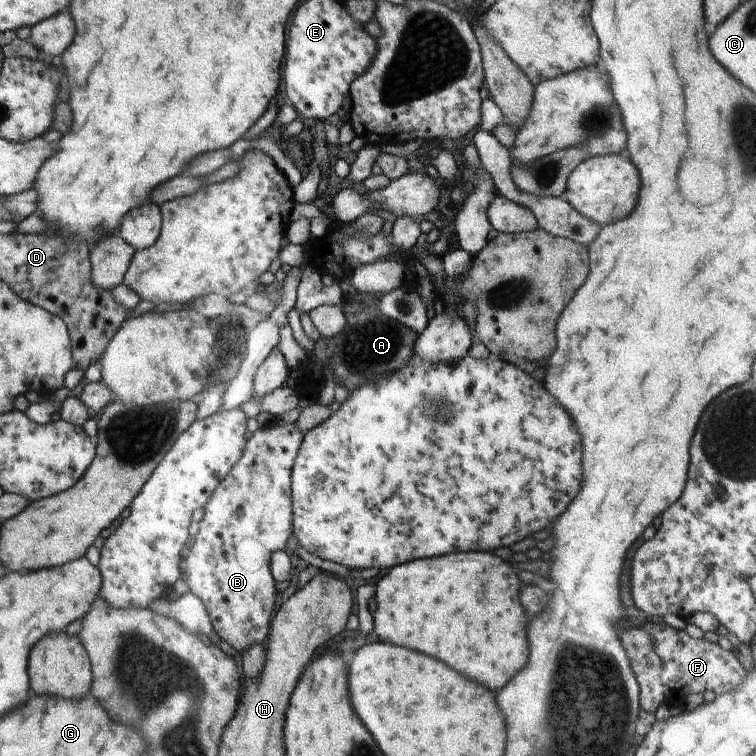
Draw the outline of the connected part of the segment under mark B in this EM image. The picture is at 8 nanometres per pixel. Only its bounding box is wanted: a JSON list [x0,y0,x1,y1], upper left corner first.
[183,419,304,653]

